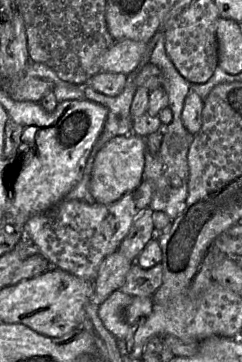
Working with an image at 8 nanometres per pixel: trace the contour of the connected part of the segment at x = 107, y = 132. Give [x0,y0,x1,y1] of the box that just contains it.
[85,44,151,161]

